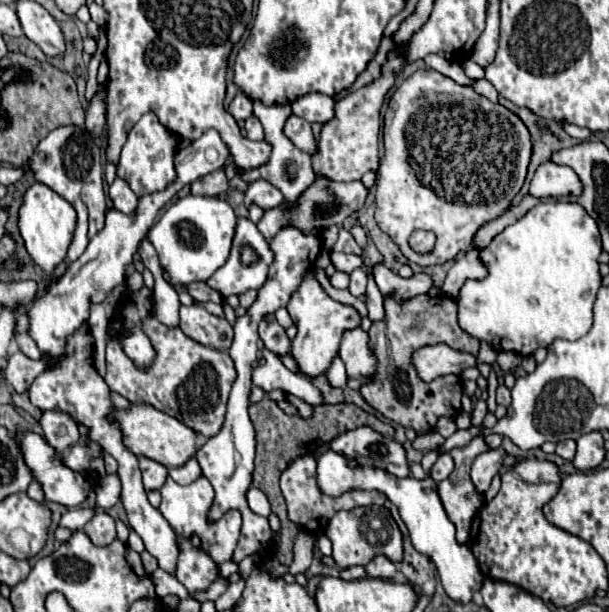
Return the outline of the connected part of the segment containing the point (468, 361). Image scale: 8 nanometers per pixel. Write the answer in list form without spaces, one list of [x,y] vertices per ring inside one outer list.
[[[435,344],[425,346],[413,352],[413,366],[417,368],[417,374],[421,380],[429,382],[439,376],[455,374],[461,376],[461,372],[469,366],[475,366],[475,356],[467,352],[459,352],[449,348],[447,344]]]

